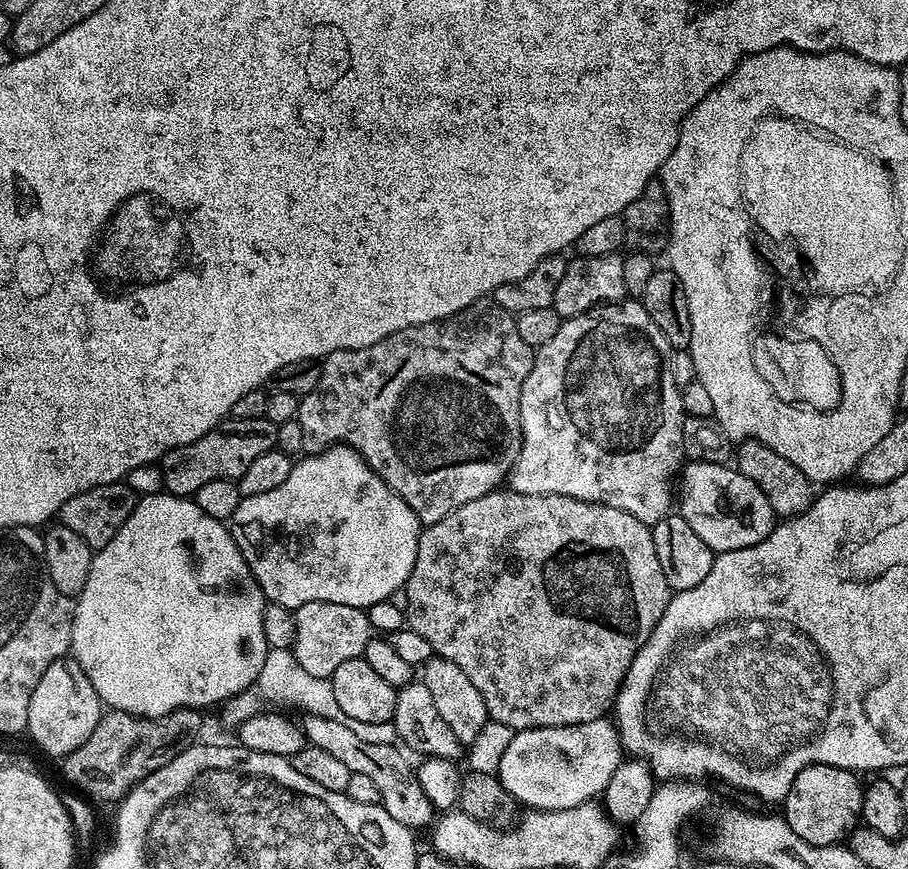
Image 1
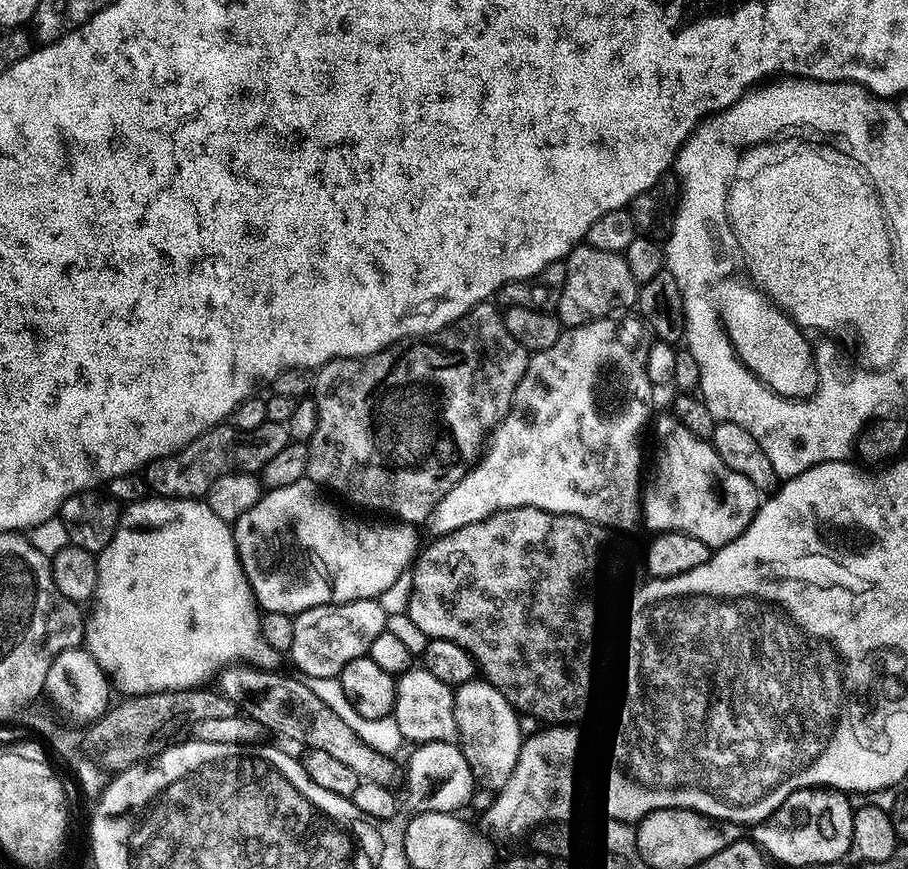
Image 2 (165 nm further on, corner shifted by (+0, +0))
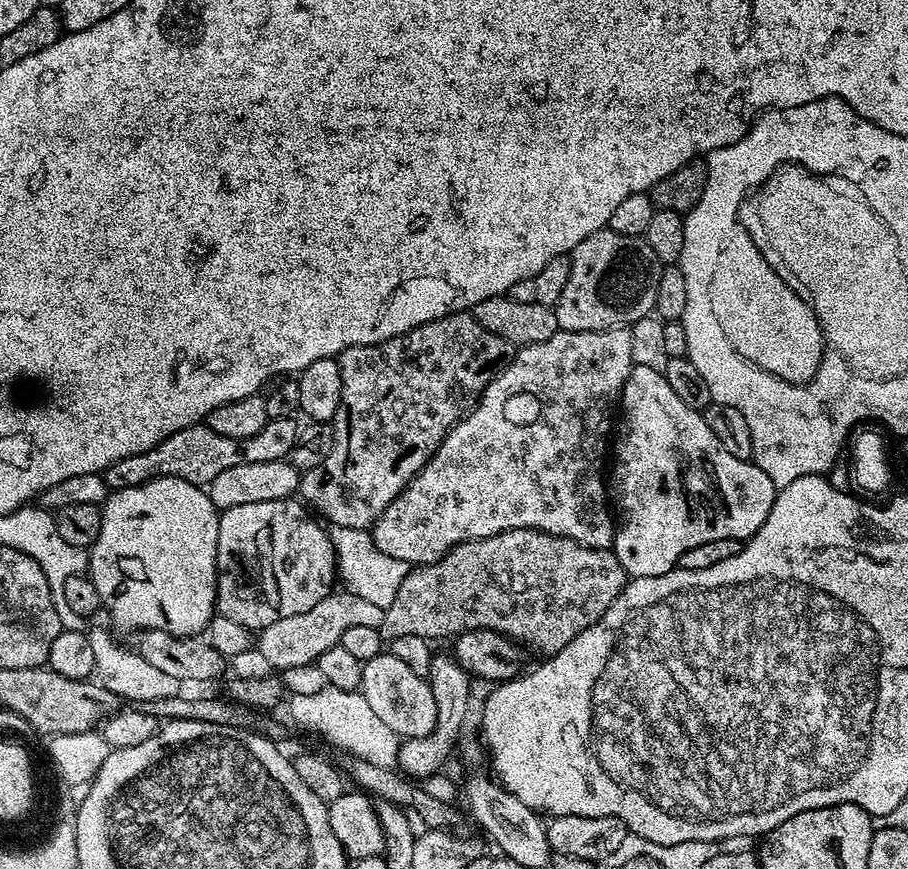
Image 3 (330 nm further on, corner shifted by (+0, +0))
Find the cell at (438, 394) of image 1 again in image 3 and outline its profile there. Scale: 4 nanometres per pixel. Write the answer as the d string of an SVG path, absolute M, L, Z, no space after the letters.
M465 310L443 316L434 322L426 322L422 326L410 329L409 332L404 332L401 336L383 340L380 344L367 344L365 348L348 348L340 353L338 359L342 370L342 402L336 411L335 420L331 421L334 446L330 450L330 458L326 458L326 462L322 462L322 466L311 468L309 472L301 475L298 492L303 503L309 509L319 513L329 525L337 528L363 528L368 530L375 524L376 519L384 513L386 506L390 506L390 502L394 502L394 498L398 498L398 494L402 494L405 486L424 469L426 462L438 450L438 446L444 441L448 431L475 408L493 376L508 363L510 345L502 338L498 338L498 334L490 334L490 330L486 330L486 326L482 326L472 317L471 311Z

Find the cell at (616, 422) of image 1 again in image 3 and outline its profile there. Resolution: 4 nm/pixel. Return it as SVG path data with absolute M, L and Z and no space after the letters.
M621 326L618 328L607 328L605 332L562 332L558 331L554 334L554 338L550 338L546 342L538 342L537 344L526 344L519 349L520 352L511 357L508 363L493 376L491 382L486 386L486 390L481 394L479 402L475 408L464 417L463 420L457 422L448 433L444 441L438 446L438 450L426 462L426 466L417 474L412 481L409 482L402 490L402 494L398 494L398 498L394 498L394 502L390 502L390 506L386 506L386 510L376 519L370 531L372 533L372 541L378 546L378 550L382 550L382 554L390 554L390 558L398 558L402 562L406 562L410 566L419 566L421 564L434 564L437 560L444 557L445 552L449 552L454 546L465 544L467 540L485 540L494 534L502 534L506 530L514 530L515 528L536 528L540 532L548 532L552 536L565 536L571 540L578 541L579 544L585 544L588 548L606 548L611 549L614 539L614 516L608 513L608 500L610 504L610 492L604 489L604 455L609 455L610 440L608 444L608 431L612 428L612 407L617 407L620 394L626 386L626 378L630 378L633 370L632 355L630 354L630 334L628 328Z

